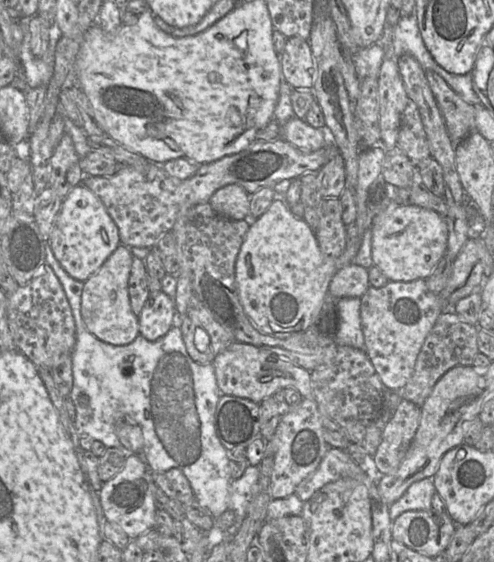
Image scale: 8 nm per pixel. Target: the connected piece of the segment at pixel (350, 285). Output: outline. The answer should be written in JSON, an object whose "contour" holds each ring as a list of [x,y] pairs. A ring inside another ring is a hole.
{"contour":[[[349,264],[333,276],[328,292],[336,298],[361,298],[369,287],[368,269]]]}

